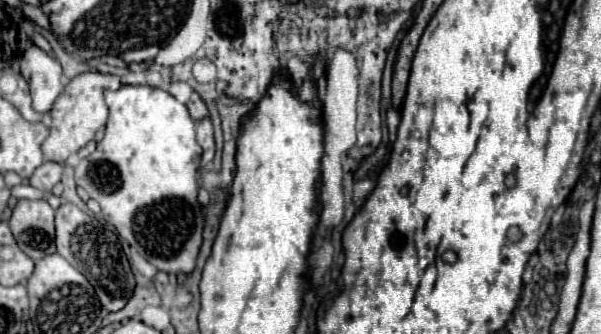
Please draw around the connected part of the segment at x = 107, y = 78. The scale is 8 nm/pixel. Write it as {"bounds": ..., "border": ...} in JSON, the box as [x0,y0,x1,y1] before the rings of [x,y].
{"bounds":[42,71,120,161],"border":[[[86,71],[76,75],[64,89],[64,93],[56,99],[52,109],[52,125],[50,135],[42,145],[44,157],[50,161],[66,161],[70,153],[76,153],[80,147],[84,147],[88,141],[94,139],[96,131],[106,125],[108,119],[108,107],[104,103],[104,89],[118,89],[120,77],[110,73],[98,73],[98,71]]]}

